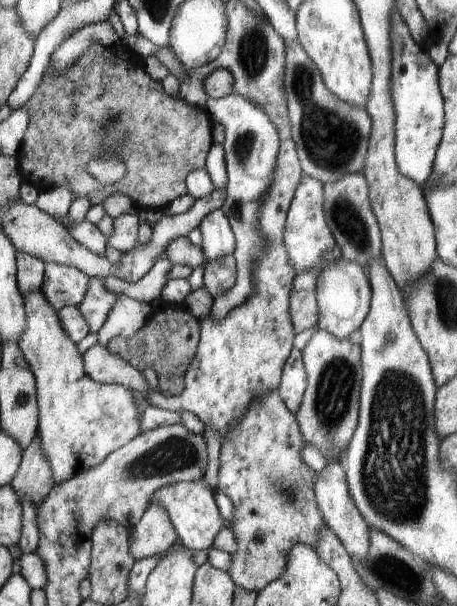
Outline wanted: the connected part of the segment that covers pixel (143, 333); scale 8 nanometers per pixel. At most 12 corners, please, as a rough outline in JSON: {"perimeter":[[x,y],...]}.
{"perimeter":[[179,304],[153,311],[106,347],[153,370],[163,398],[179,396],[199,339]]}

